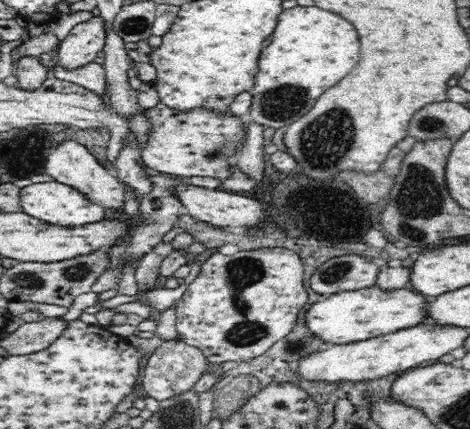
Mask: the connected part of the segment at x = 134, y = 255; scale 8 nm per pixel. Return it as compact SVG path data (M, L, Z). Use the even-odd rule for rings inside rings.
M152 174L150 181L152 181L152 191L149 198L139 202L139 217L136 218L137 221L135 222L138 228L133 228L129 245L114 245L107 249L110 257L109 267L91 286L92 292L100 294L107 290L116 289L118 282L120 282L120 276L122 276L122 272L124 272L124 266L126 266L128 262L132 262L132 260L140 260L147 252L150 252L156 244L162 241L162 237L171 230L172 227L176 226L177 218L185 213L183 204L179 201L179 198L173 194L176 187L184 184L184 182L181 182L181 179L167 176L166 174Z

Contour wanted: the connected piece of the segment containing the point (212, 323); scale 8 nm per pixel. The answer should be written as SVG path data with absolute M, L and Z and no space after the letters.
M260 248L232 256L213 253L175 304L177 339L198 348L217 367L227 361L248 362L288 336L306 304L304 264L296 252Z

